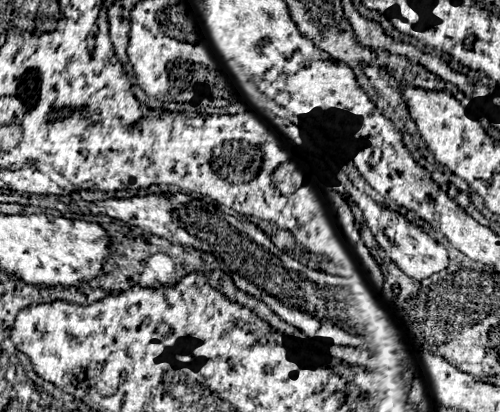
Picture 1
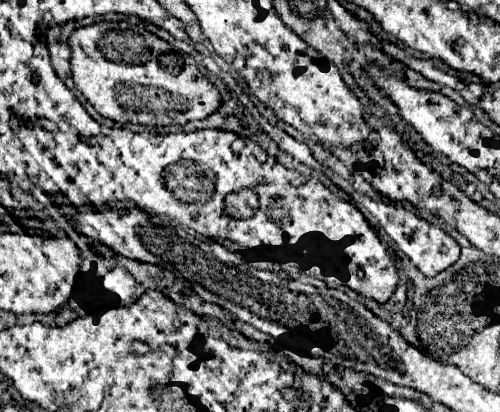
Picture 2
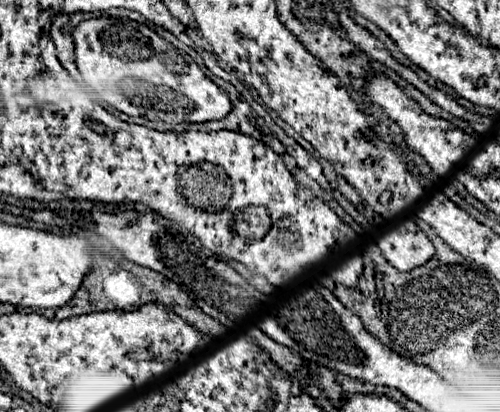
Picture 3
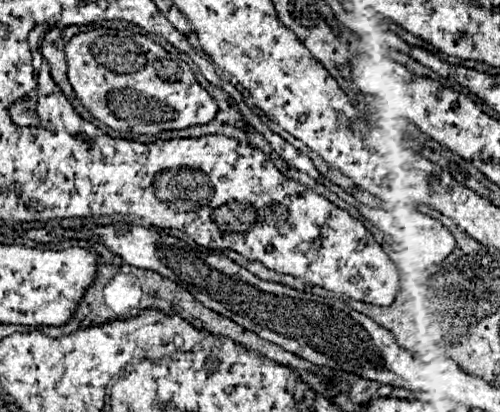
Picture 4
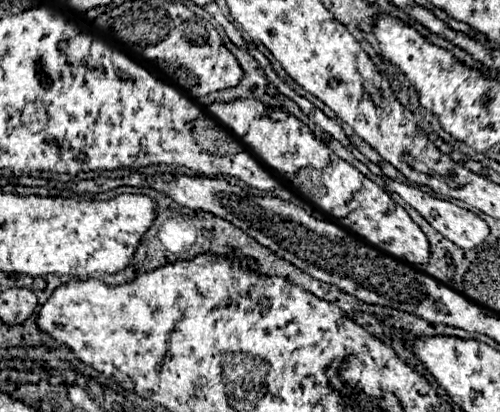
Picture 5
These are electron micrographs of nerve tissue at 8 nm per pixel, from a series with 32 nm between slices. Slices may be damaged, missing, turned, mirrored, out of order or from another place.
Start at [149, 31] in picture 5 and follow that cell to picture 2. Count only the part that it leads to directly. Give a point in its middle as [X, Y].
[122, 70]

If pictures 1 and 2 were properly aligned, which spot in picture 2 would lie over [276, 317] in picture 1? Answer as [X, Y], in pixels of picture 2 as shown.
[247, 325]

